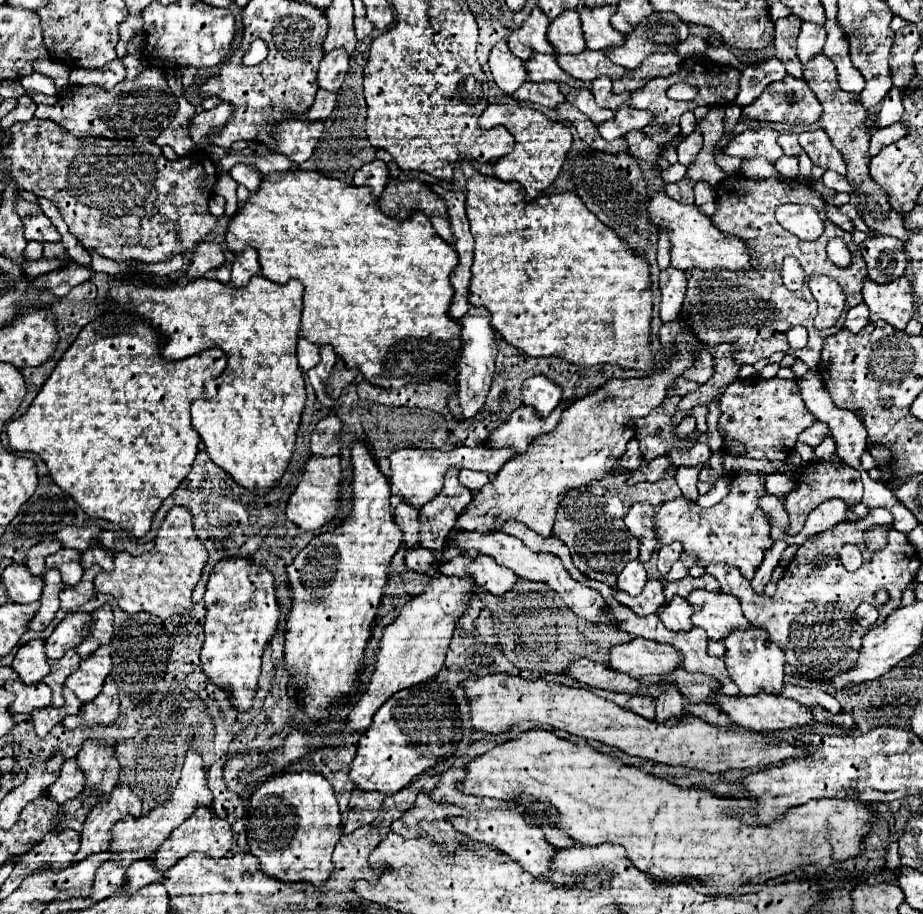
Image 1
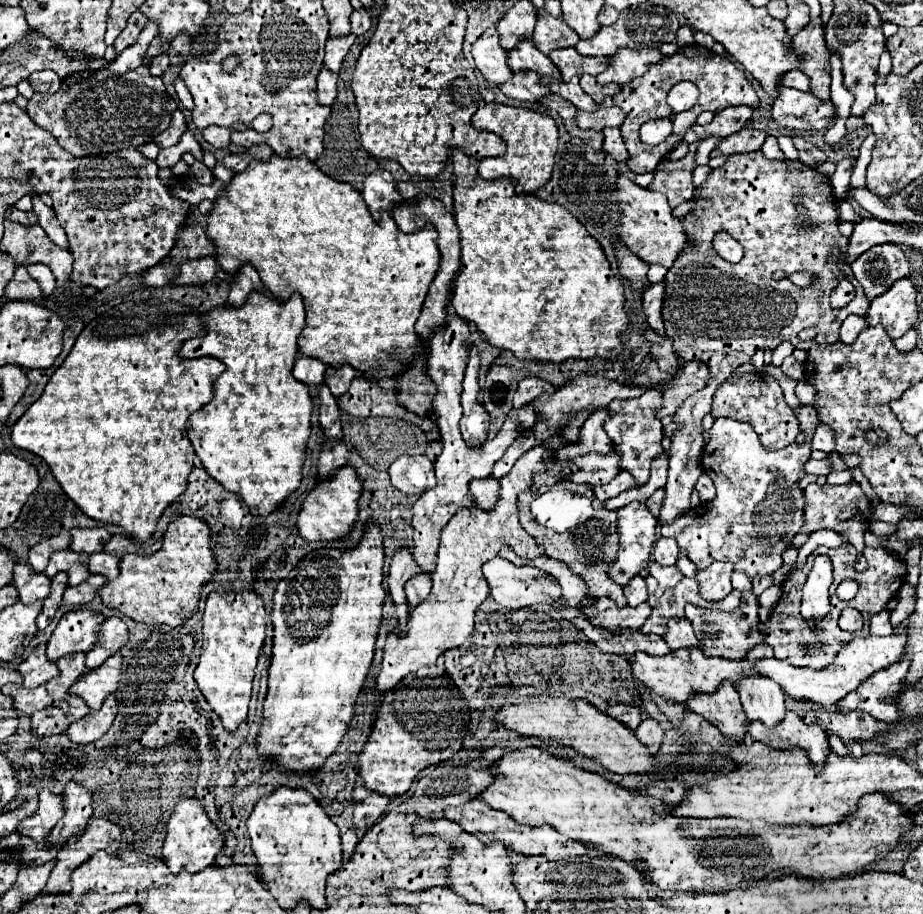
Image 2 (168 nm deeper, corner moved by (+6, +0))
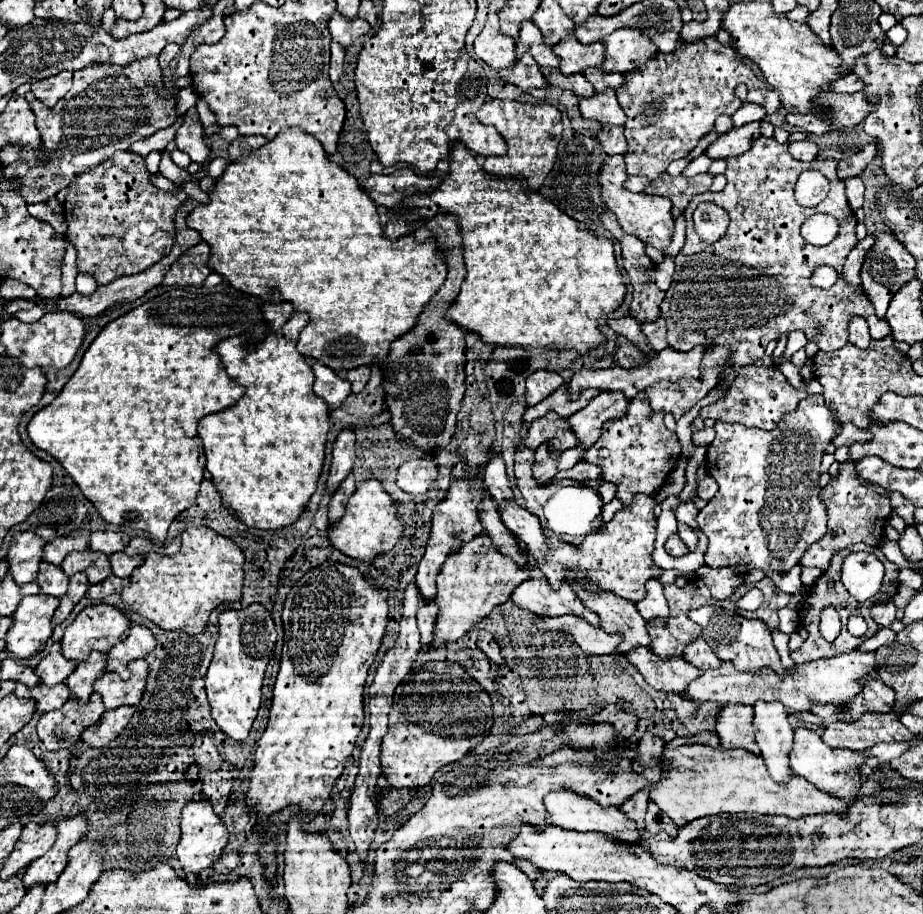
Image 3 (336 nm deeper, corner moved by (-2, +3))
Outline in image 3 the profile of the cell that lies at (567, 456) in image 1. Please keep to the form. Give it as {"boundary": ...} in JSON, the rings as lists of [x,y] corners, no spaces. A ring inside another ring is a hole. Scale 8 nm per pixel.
{"boundary":[[[486,534],[476,536],[474,540],[466,542],[460,552],[448,556],[448,560],[442,566],[442,572],[438,574],[438,606],[440,616],[434,626],[434,644],[430,648],[436,648],[442,642],[452,642],[462,638],[472,626],[476,626],[484,616],[492,612],[494,606],[506,602],[512,596],[514,589],[530,578],[540,579],[544,574],[537,566],[519,568],[510,558],[504,558],[498,554],[496,546],[492,546],[490,538]]]}

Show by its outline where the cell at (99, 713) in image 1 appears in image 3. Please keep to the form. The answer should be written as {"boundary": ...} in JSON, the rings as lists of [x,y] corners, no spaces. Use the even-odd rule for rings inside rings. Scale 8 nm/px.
{"boundary":[[[120,706],[116,710],[106,710],[100,724],[90,726],[82,734],[82,740],[90,744],[92,748],[104,748],[108,742],[116,740],[122,734],[122,730],[128,726],[132,716],[134,716],[132,706]]]}

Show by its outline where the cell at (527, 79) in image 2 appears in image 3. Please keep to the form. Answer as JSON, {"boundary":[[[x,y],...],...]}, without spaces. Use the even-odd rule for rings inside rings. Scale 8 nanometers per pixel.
{"boundary":[[[524,54],[520,60],[516,60],[514,66],[500,70],[500,76],[508,84],[514,84],[514,86],[518,86],[522,90],[548,86],[548,82],[540,70],[540,66],[538,66],[536,60],[530,54]]]}

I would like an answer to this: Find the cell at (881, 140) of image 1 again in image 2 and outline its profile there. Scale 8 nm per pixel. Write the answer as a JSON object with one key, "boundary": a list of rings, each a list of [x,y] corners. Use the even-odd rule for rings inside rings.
{"boundary":[[[850,157],[842,159],[842,161],[836,165],[834,175],[830,177],[830,183],[832,183],[834,193],[836,193],[838,199],[844,199],[844,195],[846,195],[846,191],[848,191],[848,187],[850,187],[850,185],[848,185],[848,183],[850,183],[850,171],[852,171],[854,163],[856,163],[856,159],[850,159]]]}

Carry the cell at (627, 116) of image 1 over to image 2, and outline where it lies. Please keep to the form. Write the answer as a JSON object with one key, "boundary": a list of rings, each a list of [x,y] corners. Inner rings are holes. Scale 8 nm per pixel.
{"boundary":[[[606,97],[604,103],[600,105],[600,109],[596,113],[584,113],[580,111],[576,117],[576,123],[580,129],[594,129],[594,131],[602,131],[606,127],[620,127],[626,119],[626,113],[620,111],[612,97]]]}

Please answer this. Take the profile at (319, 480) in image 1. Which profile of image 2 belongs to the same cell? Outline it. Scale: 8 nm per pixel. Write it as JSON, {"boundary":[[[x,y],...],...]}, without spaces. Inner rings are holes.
{"boundary":[[[344,465],[336,469],[328,479],[320,479],[316,487],[302,501],[302,509],[296,517],[296,529],[306,541],[332,541],[344,537],[358,517],[358,497],[362,493],[362,483],[358,481],[352,467]]]}

